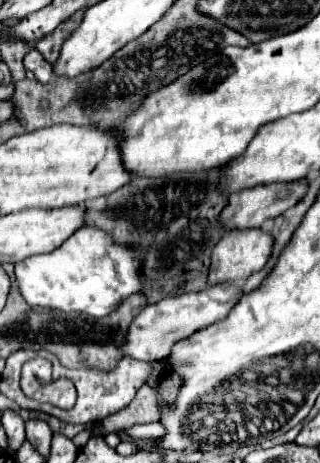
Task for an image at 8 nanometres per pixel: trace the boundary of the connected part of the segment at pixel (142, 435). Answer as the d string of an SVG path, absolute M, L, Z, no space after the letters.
M137 424L137 426L133 426L125 432L127 432L129 440L139 442L139 440L147 440L147 438L161 438L163 436L163 426L161 424Z

